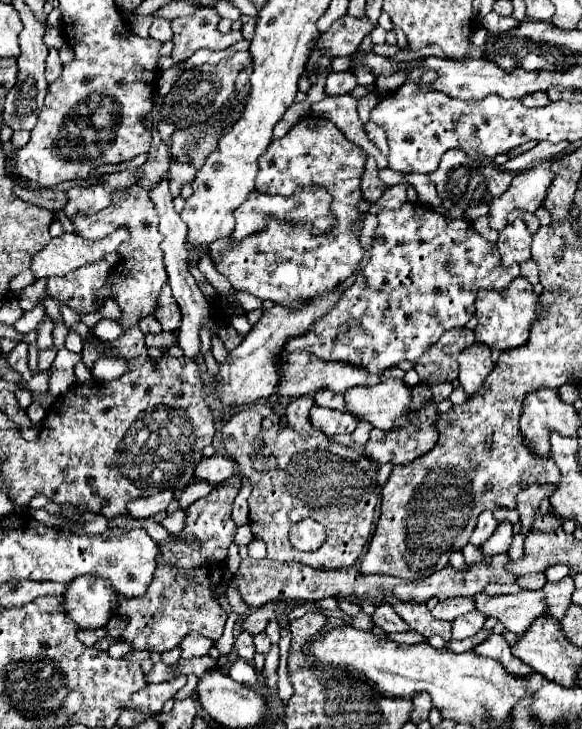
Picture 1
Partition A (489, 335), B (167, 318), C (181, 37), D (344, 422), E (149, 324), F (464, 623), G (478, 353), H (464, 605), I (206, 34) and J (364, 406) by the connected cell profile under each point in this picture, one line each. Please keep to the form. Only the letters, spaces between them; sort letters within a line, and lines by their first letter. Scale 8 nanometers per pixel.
A
B
C I
D
E
F
G
H
J

